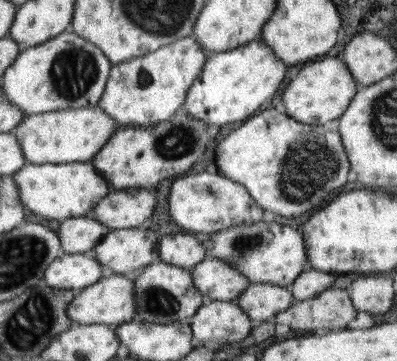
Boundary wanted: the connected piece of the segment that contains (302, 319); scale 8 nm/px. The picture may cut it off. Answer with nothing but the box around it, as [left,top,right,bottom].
[278,287,357,331]

